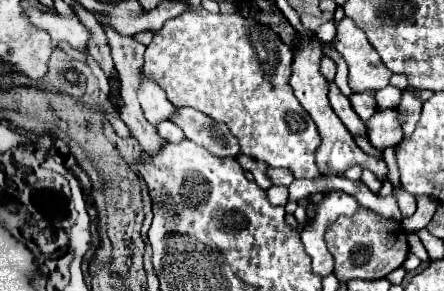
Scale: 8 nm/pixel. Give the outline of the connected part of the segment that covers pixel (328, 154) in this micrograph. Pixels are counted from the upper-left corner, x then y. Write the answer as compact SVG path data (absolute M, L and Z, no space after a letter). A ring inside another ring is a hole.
M302 40L300 46L294 50L294 62L292 62L292 78L290 78L290 86L294 90L294 96L302 102L304 110L312 116L320 136L322 136L322 144L316 150L316 166L320 170L322 176L332 176L332 174L344 174L352 162L356 162L358 166L364 166L368 170L372 170L380 180L386 178L386 164L380 158L372 158L368 154L364 154L358 144L354 142L352 134L348 134L348 130L344 130L344 124L340 122L340 118L336 118L336 112L332 110L330 102L328 102L328 80L320 74L318 66L320 66L320 56L322 56L322 48L316 42L308 42Z

